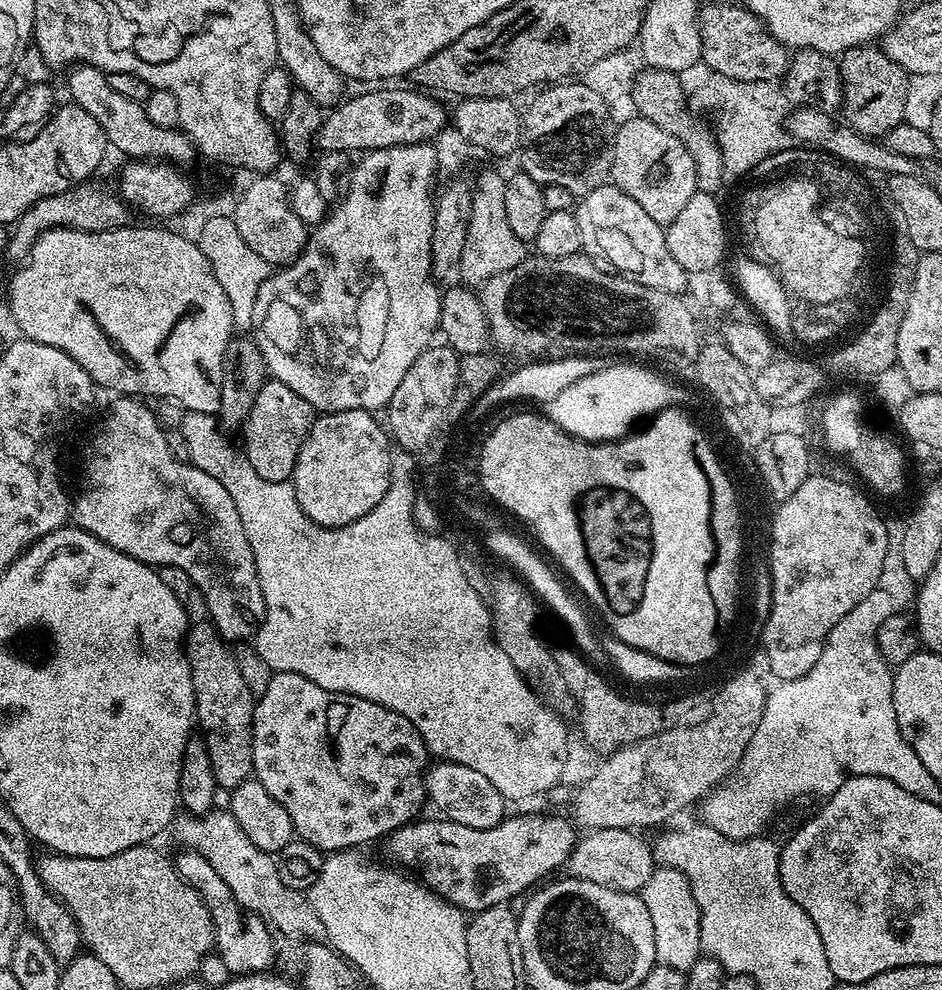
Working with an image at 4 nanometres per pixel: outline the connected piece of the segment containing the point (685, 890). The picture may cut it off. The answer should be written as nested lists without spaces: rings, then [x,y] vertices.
[[[658,866],[653,869],[646,886],[641,888],[640,895],[653,919],[656,963],[686,974],[702,952],[700,911],[689,880],[676,868]]]

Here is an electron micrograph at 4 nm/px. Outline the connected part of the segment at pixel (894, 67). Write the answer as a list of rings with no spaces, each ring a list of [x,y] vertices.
[[[861,46],[845,50],[838,63],[844,83],[842,116],[848,127],[869,138],[884,138],[894,126],[905,123],[910,77],[898,62],[886,58],[881,47]]]

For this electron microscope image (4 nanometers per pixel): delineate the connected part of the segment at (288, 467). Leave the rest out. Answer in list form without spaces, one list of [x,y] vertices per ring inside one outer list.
[[[265,380],[242,429],[242,454],[250,466],[254,466],[254,474],[258,474],[258,478],[266,478],[266,482],[291,481],[292,471],[298,462],[298,450],[302,450],[302,442],[306,442],[313,419],[314,409],[302,394],[294,394],[290,386],[277,380]]]

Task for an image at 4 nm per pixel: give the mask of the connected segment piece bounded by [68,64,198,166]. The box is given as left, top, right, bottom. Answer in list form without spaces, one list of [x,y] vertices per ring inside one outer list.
[[[80,64],[69,72],[72,72],[68,76],[71,103],[82,106],[86,114],[91,114],[98,121],[98,126],[102,126],[109,145],[115,151],[117,148],[122,155],[128,156],[124,158],[149,162],[165,160],[173,166],[185,166],[184,164],[190,163],[192,159],[197,159],[196,146],[183,130],[163,128],[150,122],[150,118],[144,113],[144,105],[118,94],[118,90],[110,86],[108,77],[101,68],[96,68],[93,64]]]

